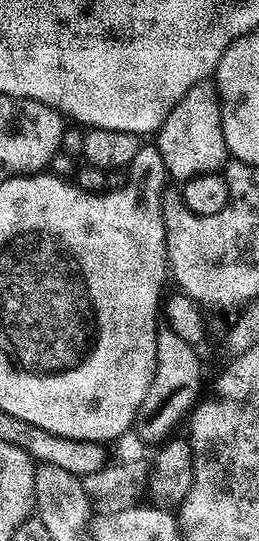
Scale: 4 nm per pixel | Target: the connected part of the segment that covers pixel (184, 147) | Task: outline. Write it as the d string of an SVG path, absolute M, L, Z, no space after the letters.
M211 80L199 81L166 115L154 137L154 144L160 150L168 168L169 178L183 183L197 177L223 170L230 154L222 131L220 114L220 91Z

